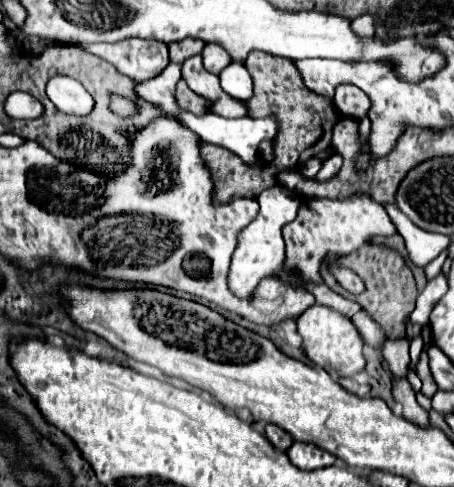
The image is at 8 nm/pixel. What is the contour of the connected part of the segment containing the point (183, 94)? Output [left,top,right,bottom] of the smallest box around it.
[177,80,207,114]

